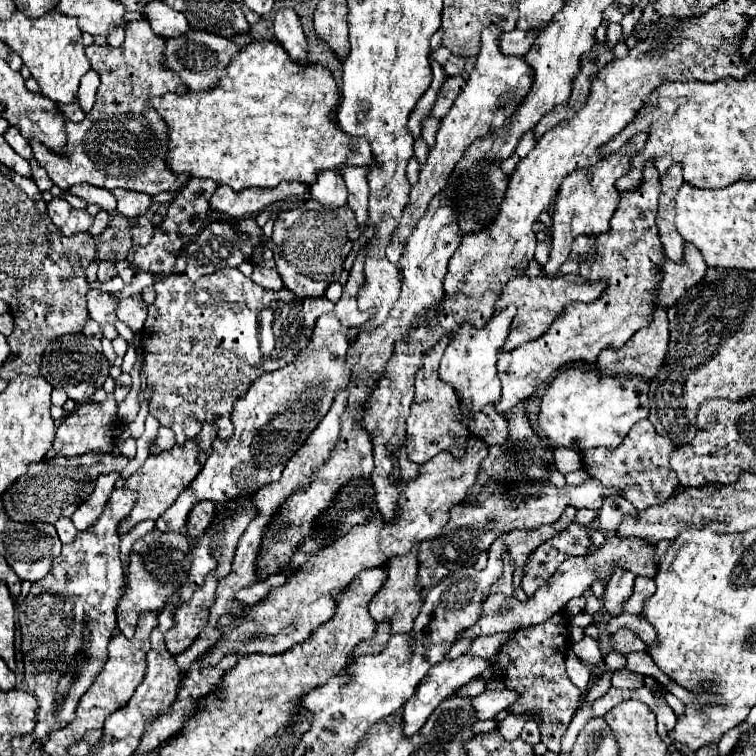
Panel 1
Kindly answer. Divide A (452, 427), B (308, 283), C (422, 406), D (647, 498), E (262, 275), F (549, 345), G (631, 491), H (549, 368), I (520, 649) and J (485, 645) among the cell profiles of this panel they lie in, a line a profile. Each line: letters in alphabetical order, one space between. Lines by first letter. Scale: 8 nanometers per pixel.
A C
B
D G
E
F H
I
J

